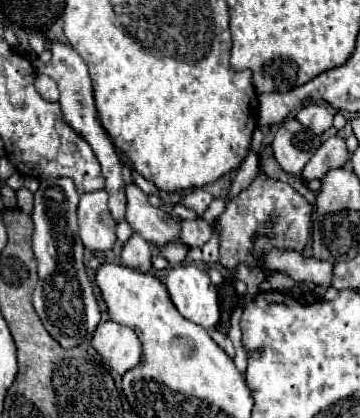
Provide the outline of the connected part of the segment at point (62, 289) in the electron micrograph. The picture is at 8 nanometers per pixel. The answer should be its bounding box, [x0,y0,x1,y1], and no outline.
[32,178,100,348]

